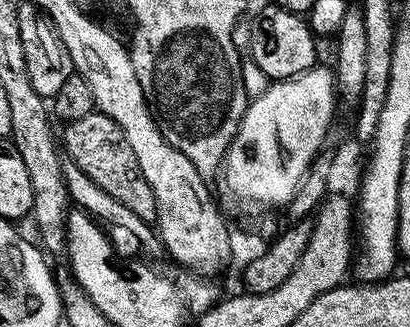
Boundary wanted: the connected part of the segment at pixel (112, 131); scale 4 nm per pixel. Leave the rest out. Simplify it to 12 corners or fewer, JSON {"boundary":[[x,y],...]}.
{"boundary":[[93,111],[63,126],[62,149],[138,219],[154,191],[122,127]]}

